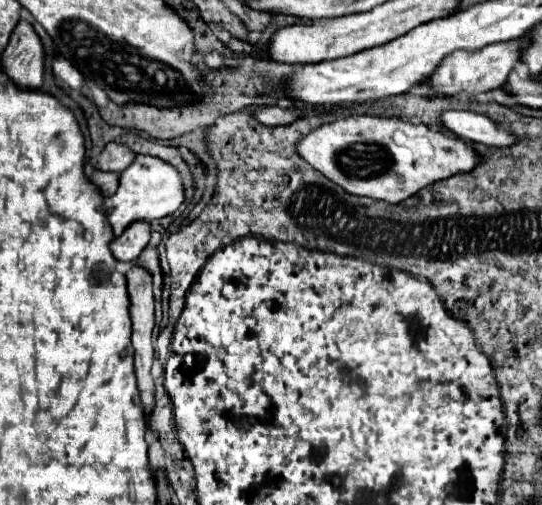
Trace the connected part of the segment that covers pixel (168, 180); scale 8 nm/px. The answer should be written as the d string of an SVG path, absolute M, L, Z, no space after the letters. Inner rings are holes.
M137 155L137 159L119 173L119 189L115 195L105 199L103 211L107 213L107 221L113 227L115 237L123 233L123 229L133 221L153 221L165 215L175 213L185 201L185 189L181 181L181 173L167 161L153 155Z

